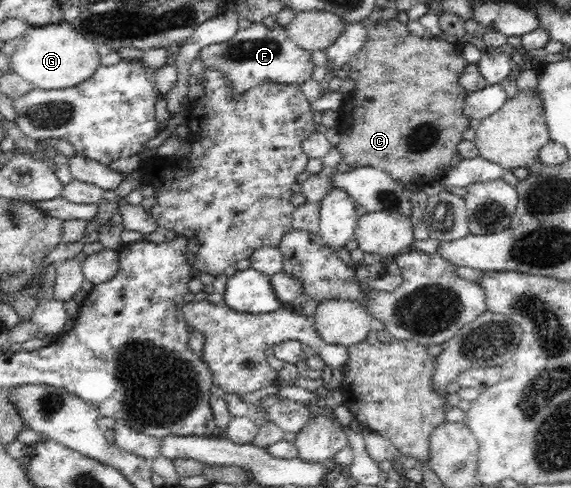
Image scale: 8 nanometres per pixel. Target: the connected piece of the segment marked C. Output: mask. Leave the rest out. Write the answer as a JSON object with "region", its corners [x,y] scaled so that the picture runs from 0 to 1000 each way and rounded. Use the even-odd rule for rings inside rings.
{"region":[[[676,33],[662,43],[643,41],[639,45],[643,84],[637,94],[620,113],[620,119],[609,127],[609,139],[615,139],[608,148],[608,156],[616,160],[622,168],[622,182],[604,197],[601,215],[595,221],[599,232],[599,250],[594,260],[597,275],[597,291],[592,297],[601,330],[620,346],[622,342],[660,342],[664,348],[676,352],[676,359],[687,365],[690,371],[704,381],[715,377],[730,377],[743,381],[767,373],[774,352],[788,340],[788,332],[800,314],[800,301],[811,287],[813,270],[823,260],[832,256],[823,242],[814,234],[814,209],[821,193],[818,184],[809,180],[804,160],[820,125],[813,119],[807,94],[799,86],[792,86],[785,80],[778,82],[750,82],[750,76],[736,78],[718,70],[715,55],[704,45],[697,43],[688,33]]]}

